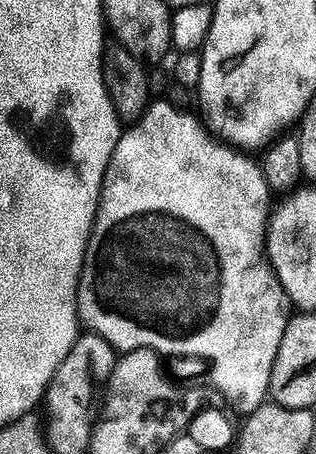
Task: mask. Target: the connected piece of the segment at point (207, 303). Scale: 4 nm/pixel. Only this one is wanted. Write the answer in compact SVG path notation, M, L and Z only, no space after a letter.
M165 98L154 99L144 114L122 131L119 142L115 142L115 150L103 178L97 217L89 235L77 287L77 318L88 331L102 336L114 350L122 353L136 348L150 348L165 358L178 356L181 360L202 360L209 367L212 391L222 392L241 414L253 412L259 405L266 403L271 366L275 366L275 354L279 354L279 342L283 342L283 330L291 315L287 294L265 254L265 227L269 224L271 189L265 181L262 165L249 156L252 155L248 151L214 136L189 110L170 104Z

